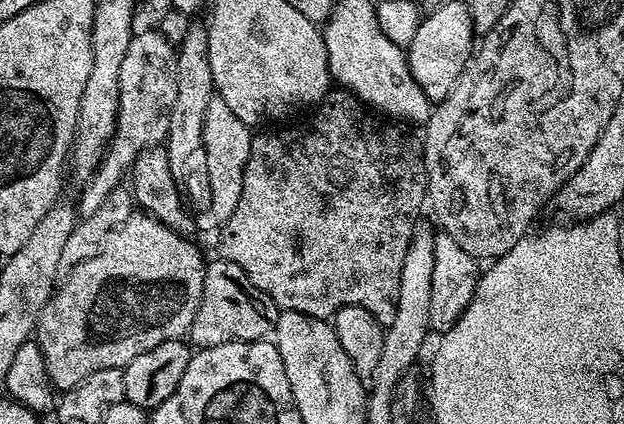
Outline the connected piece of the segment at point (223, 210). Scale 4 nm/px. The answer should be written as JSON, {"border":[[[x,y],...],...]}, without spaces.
{"border":[[[213,98],[207,105],[207,113],[203,121],[203,145],[207,149],[207,177],[209,178],[209,201],[196,212],[198,228],[203,232],[216,232],[235,213],[235,205],[239,205],[239,193],[243,193],[243,173],[251,153],[250,124],[239,121],[231,111],[227,101]]]}

